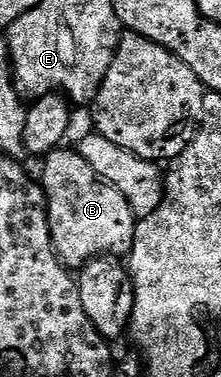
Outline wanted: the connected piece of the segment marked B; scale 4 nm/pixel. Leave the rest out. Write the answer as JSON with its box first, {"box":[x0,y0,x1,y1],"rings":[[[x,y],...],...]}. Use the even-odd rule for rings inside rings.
{"box":[41,147,137,271],"rings":[[[60,147],[46,154],[41,184],[47,196],[51,238],[63,264],[78,271],[98,257],[122,258],[135,242],[137,218],[125,195],[103,181],[74,148]]]}

